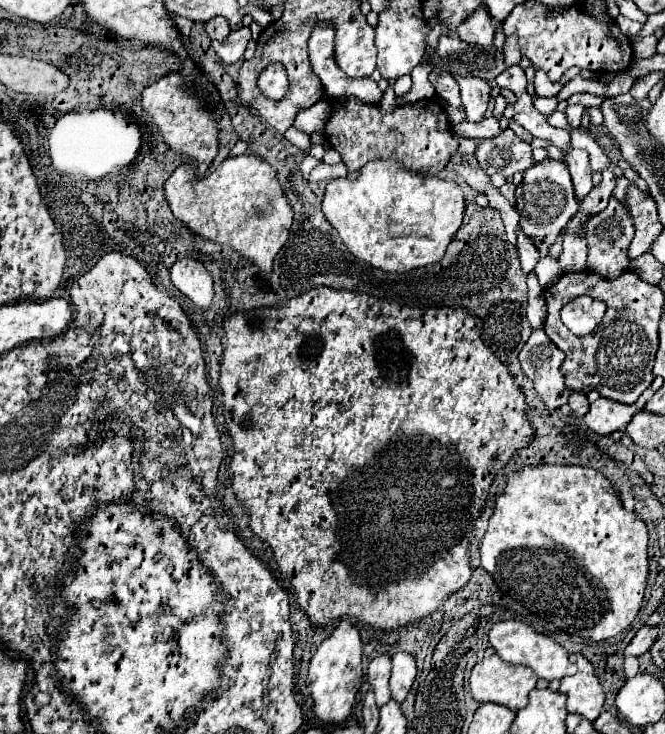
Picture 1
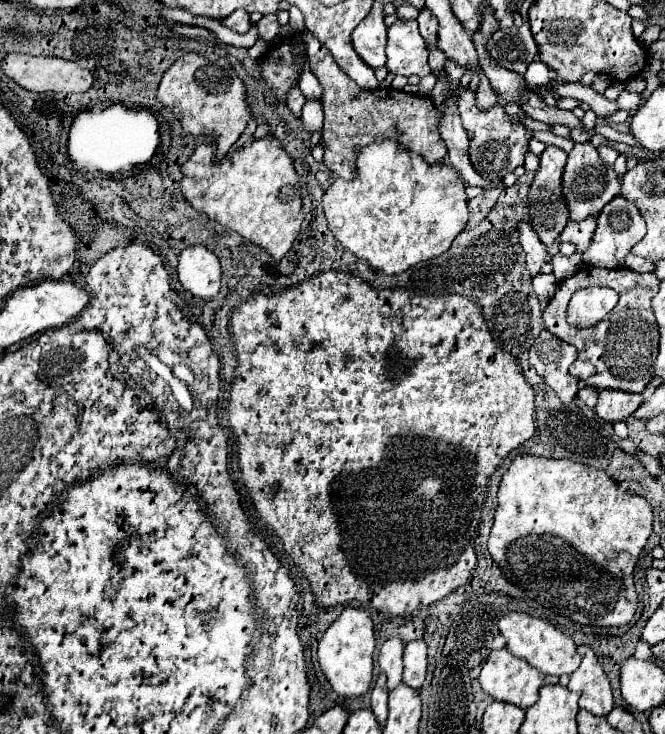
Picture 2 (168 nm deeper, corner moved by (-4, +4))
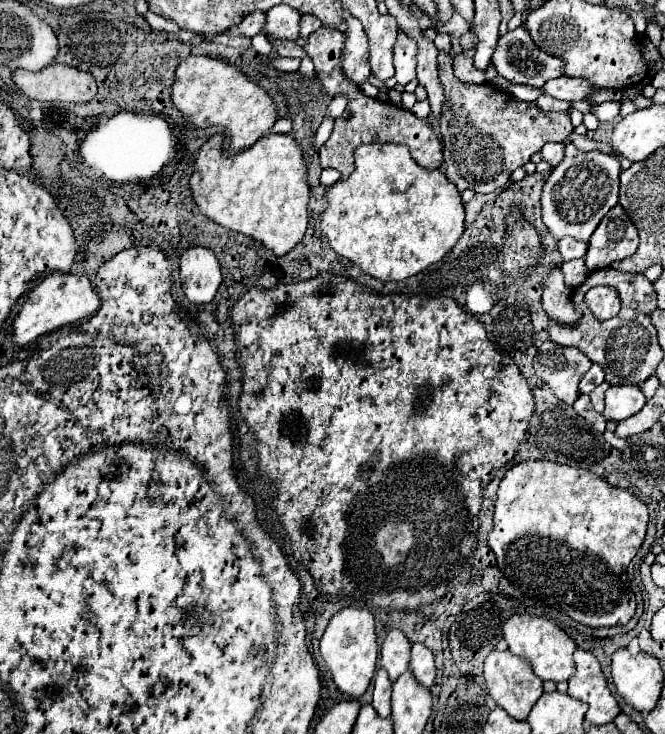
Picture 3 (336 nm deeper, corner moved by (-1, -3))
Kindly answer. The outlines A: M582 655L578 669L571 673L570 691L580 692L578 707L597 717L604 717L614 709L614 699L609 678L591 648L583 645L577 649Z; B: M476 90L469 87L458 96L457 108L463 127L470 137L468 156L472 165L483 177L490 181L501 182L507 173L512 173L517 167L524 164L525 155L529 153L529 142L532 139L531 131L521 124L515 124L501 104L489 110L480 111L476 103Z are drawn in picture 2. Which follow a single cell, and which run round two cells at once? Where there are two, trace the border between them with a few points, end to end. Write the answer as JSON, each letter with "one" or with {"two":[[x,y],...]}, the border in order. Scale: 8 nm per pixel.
{"A":"one","B":"one"}

